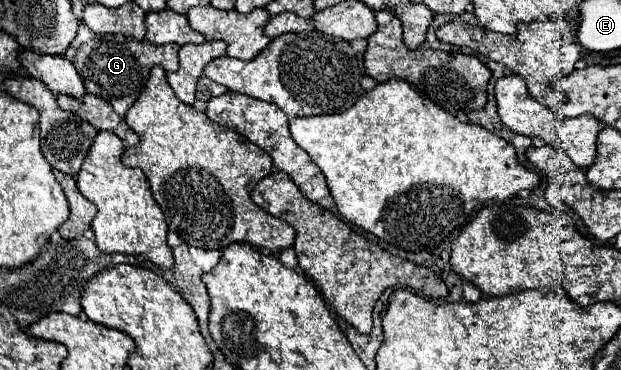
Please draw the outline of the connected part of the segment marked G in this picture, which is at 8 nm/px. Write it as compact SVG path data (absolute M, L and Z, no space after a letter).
M102 34L102 36L94 36L94 40L86 42L78 50L74 58L74 66L84 80L88 94L102 96L114 106L114 110L120 116L126 116L128 108L140 96L140 90L144 88L148 74L154 66L162 66L166 72L178 70L178 46L176 44L154 46L148 40L138 42L122 34Z

